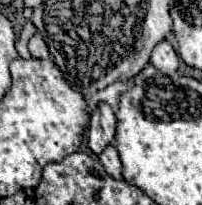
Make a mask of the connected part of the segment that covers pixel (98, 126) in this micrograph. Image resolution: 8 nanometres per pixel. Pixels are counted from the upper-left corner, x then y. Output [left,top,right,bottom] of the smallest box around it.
[87,103,115,155]

